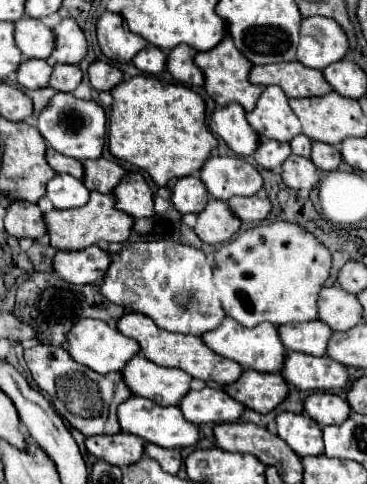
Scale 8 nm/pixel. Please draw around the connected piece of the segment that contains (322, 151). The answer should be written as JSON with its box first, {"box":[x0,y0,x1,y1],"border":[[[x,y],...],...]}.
{"box":[311,142,343,172],"border":[[[313,142],[313,152],[311,152],[311,160],[315,162],[315,166],[319,170],[325,170],[325,172],[333,172],[339,168],[339,164],[343,162],[339,150],[331,144],[325,144],[325,142]]]}

